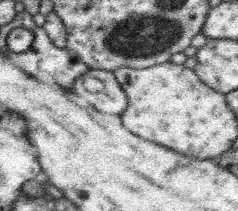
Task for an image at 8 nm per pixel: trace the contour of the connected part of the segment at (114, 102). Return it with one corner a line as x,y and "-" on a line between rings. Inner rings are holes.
91,69
87,76
96,78
103,82
104,90
101,92
87,92
84,88
83,80
75,80
74,92
98,112
123,116
127,110
129,99
121,89
119,82
114,78
113,72
100,69

